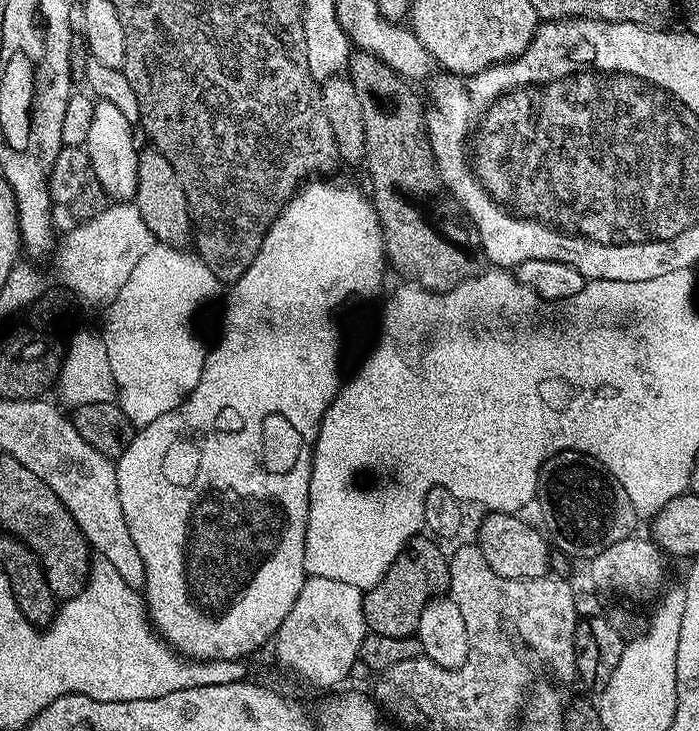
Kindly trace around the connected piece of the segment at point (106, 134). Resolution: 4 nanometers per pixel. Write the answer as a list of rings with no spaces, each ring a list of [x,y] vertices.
[[[97,99],[94,106],[94,119],[90,125],[90,134],[86,134],[83,147],[88,154],[88,167],[95,183],[103,184],[104,193],[112,202],[128,202],[136,195],[138,186],[138,158],[136,140],[132,137],[133,121],[118,110],[111,102]]]

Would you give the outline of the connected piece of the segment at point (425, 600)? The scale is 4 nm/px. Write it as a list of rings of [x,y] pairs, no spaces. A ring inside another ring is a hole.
[[[431,535],[415,536],[394,558],[373,588],[364,592],[364,621],[369,632],[389,638],[411,636],[422,618],[422,610],[448,586],[448,556]]]

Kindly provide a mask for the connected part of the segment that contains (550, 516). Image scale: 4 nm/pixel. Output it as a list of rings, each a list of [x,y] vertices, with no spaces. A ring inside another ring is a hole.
[[[559,452],[551,456],[540,467],[534,496],[540,499],[543,527],[549,533],[556,532],[556,544],[568,556],[597,556],[606,546],[614,546],[614,542],[622,542],[622,538],[637,531],[638,517],[630,498],[626,498],[626,490],[622,490],[606,465],[585,452]]]

